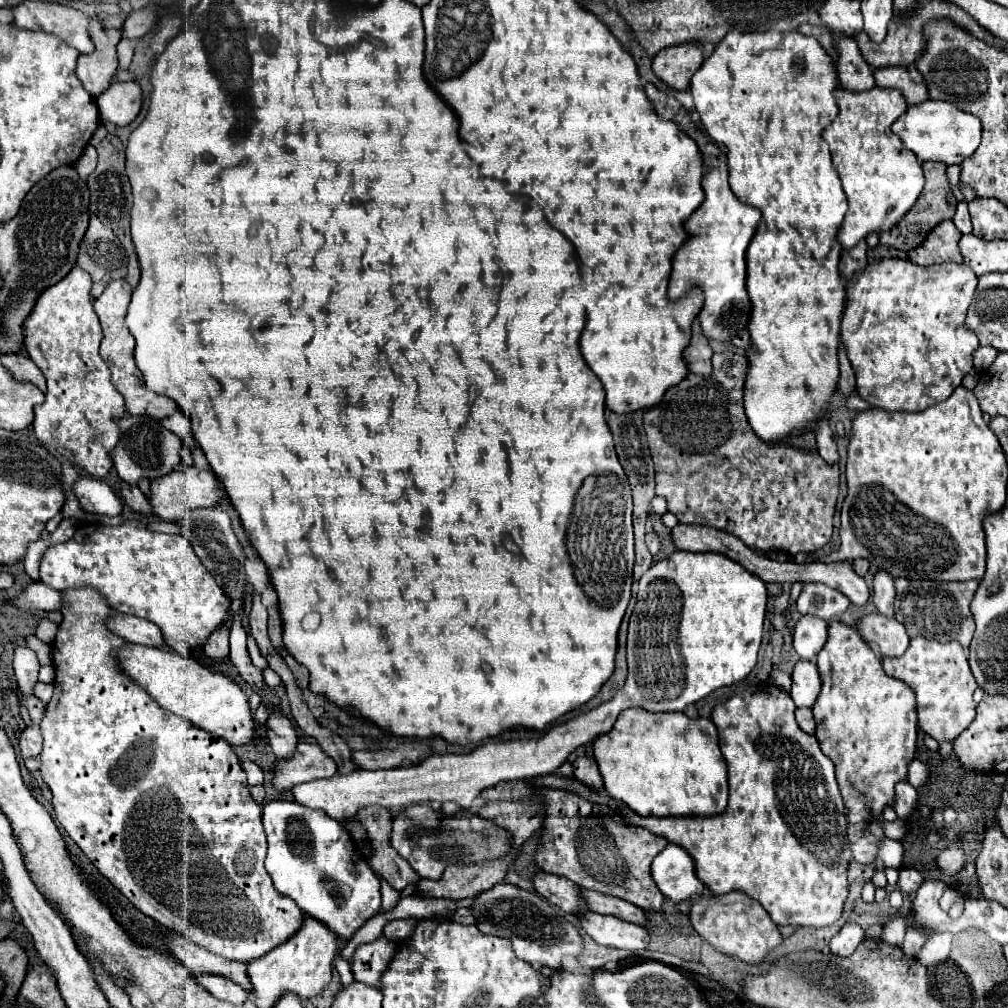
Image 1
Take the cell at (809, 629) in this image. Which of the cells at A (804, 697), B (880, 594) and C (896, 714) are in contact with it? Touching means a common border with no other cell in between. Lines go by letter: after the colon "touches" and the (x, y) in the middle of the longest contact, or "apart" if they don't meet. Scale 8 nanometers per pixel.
A: touches (808, 660)
B: apart
C: touches (826, 641)

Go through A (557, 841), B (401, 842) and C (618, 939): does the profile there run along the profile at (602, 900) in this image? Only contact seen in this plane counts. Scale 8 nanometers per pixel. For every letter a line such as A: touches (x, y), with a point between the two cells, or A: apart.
A: touches (621, 898)
B: apart
C: touches (617, 918)

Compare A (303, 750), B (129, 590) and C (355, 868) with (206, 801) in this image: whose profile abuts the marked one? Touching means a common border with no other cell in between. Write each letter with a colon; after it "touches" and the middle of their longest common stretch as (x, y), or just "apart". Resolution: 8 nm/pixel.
A: apart
B: touches (96, 590)
C: touches (270, 875)

